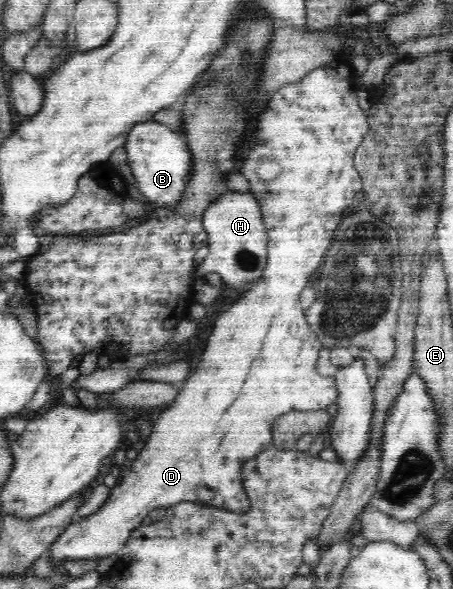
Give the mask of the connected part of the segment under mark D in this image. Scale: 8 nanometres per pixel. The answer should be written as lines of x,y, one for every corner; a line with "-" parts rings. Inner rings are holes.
331,59
328,63
312,69
306,76
303,76
299,82
288,83
279,88
270,96
269,105
253,119
254,124
252,129
253,131
257,129
255,133
257,133
259,143
251,149
251,153
247,155
246,159
241,160
243,167
241,167
239,174
243,175
249,181
251,185
250,193
255,197
257,204
261,207
261,213
263,213
263,223
265,223
265,229
267,229
267,236
269,237
267,243
267,245
269,245
269,247
267,247
267,249
269,249
269,251
267,251
269,257
267,257
267,265
265,265
267,271
263,271
265,277
261,277
259,281
251,283
248,287
249,291
245,292
237,303
231,305
230,309
222,312
219,317
217,317
214,324
215,327
213,327
213,333
211,333
207,340
205,351
200,358
197,368
194,369
195,372
179,385
178,394
175,396
171,405
159,414
159,419
155,421
151,435
149,435
145,446
137,454
135,460
132,461
132,465
129,467
127,474
121,477
120,482
110,489
109,497
105,503
92,515
81,518
79,522
71,522
65,528
65,531
51,544
50,560
56,569
63,571
63,567
61,566
63,561
74,563
78,559
93,559
93,561
98,562
100,559
103,559
103,557
109,557
109,555
113,555
113,553
118,554
118,552
123,549
125,541
131,537
131,531
135,531
135,529
141,525
141,521
143,521
153,509
157,509
158,507
167,508
170,505
190,502
191,505
200,504
232,512
246,512
249,509
249,498
247,498
247,492
245,492
245,488
243,488
242,484
242,465
247,459
259,455
263,449
272,446
271,431
273,431
273,421
293,410
304,412
318,409
327,410
327,407
338,399
338,391
334,385
336,383
335,378
333,376
324,377
317,370
317,358
319,351
323,349
323,345
321,345
321,341
319,341
315,333
311,331
300,299
303,289
308,286
307,281
309,281
311,273
315,273
317,267
323,263
323,255
325,255
325,251
327,251
327,247
329,247
329,243
331,243
333,231
337,229
337,225
339,225
339,221
341,221
343,209
345,209
347,205
351,205
355,193
362,190
362,178
359,177
359,173
357,173
357,169
355,169
355,165
353,165
353,157
355,157
357,147
361,145
364,137
368,134
369,126
366,112
361,109
359,102
357,102
357,90
356,77
349,63
346,63
342,59
338,61
-
265,161
269,161
267,169
271,167
273,171
279,173
277,177
271,179
273,183
263,183
263,181
267,181
267,179
265,179
265,173
269,173
269,171
265,171
-
199,486
205,486
214,491
214,497
205,504
199,500
199,495
195,493

